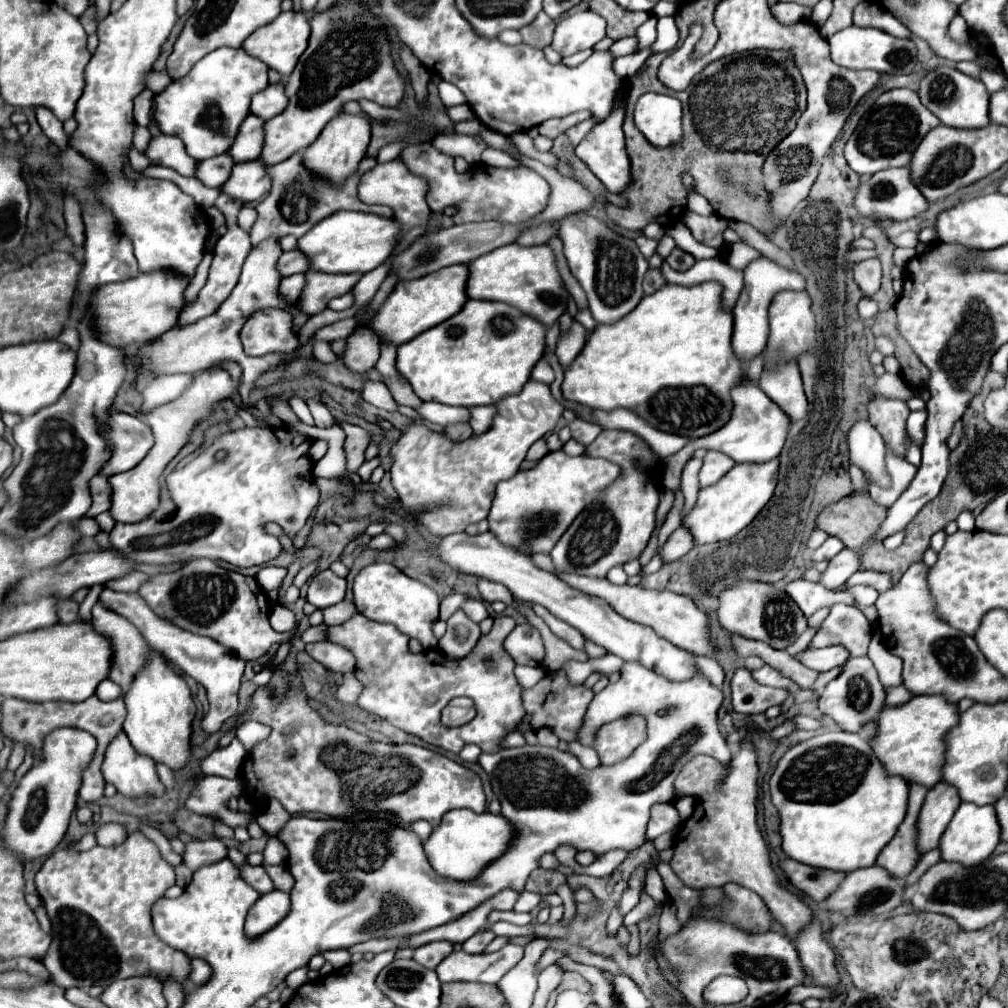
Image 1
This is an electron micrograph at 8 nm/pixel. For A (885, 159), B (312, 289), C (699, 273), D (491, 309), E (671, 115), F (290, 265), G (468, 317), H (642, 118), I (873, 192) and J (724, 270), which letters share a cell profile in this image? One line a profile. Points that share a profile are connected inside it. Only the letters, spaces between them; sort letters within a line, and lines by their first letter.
A
B
C J
D G
E H
F
I

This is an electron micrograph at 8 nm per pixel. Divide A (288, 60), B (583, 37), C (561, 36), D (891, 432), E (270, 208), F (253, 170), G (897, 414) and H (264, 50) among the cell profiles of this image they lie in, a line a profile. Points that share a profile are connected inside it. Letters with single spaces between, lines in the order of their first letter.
A H
B C
D G
E
F

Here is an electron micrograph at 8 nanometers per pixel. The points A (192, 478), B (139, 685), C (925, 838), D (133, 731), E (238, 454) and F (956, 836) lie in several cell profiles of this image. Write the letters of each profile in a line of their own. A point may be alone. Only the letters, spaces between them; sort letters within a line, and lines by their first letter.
A E
B D
C
F

